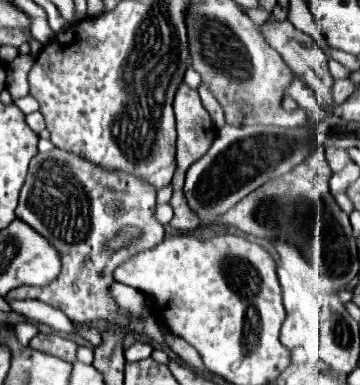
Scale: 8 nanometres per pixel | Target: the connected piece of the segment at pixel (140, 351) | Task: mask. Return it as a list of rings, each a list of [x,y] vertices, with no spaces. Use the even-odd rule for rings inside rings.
[[[136,342],[136,344],[132,344],[128,350],[125,350],[124,354],[125,359],[128,362],[144,360],[152,356],[152,346],[150,346],[150,344],[142,344],[142,342]]]

